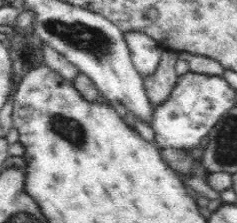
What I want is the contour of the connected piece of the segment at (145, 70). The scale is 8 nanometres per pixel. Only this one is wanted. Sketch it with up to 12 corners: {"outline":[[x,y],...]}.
{"outline":[[143,32],[124,33],[135,69],[158,69],[163,48]]}

